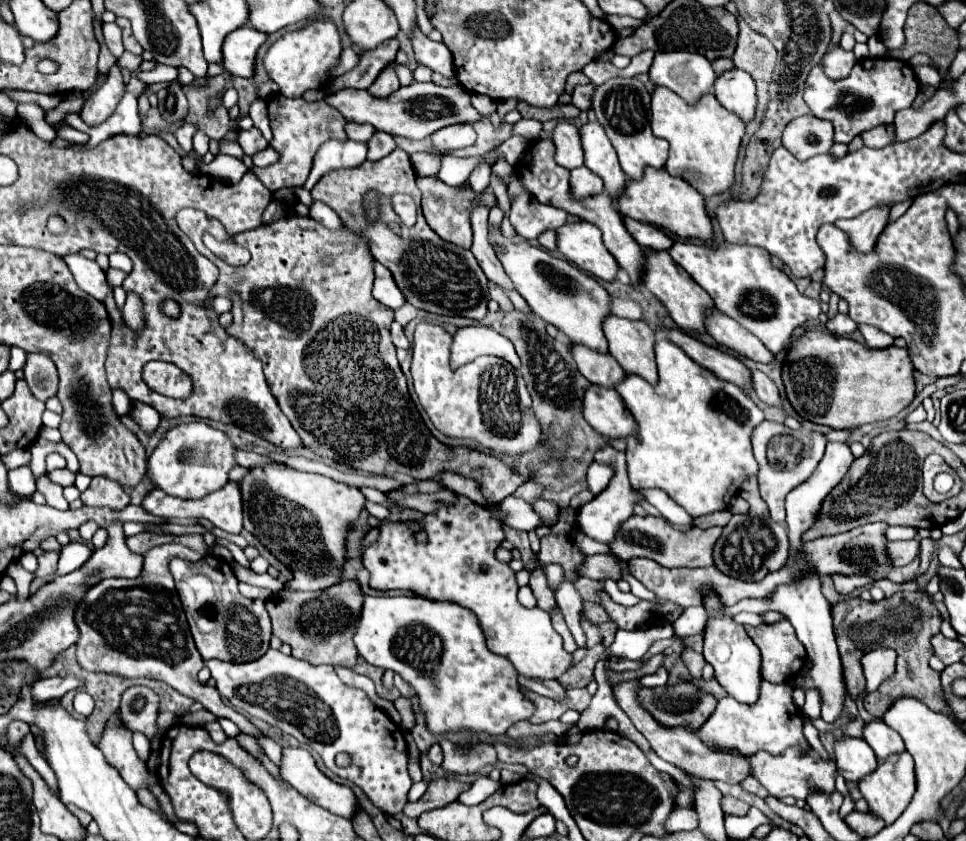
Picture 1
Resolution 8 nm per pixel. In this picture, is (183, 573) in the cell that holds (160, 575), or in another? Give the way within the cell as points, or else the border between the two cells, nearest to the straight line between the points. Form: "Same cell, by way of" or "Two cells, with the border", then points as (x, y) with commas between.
Two cells, with the border (202, 557), (201, 560), (194, 561), (194, 563), (174, 559), (169, 564), (175, 588), (181, 599), (193, 640), (199, 651)

